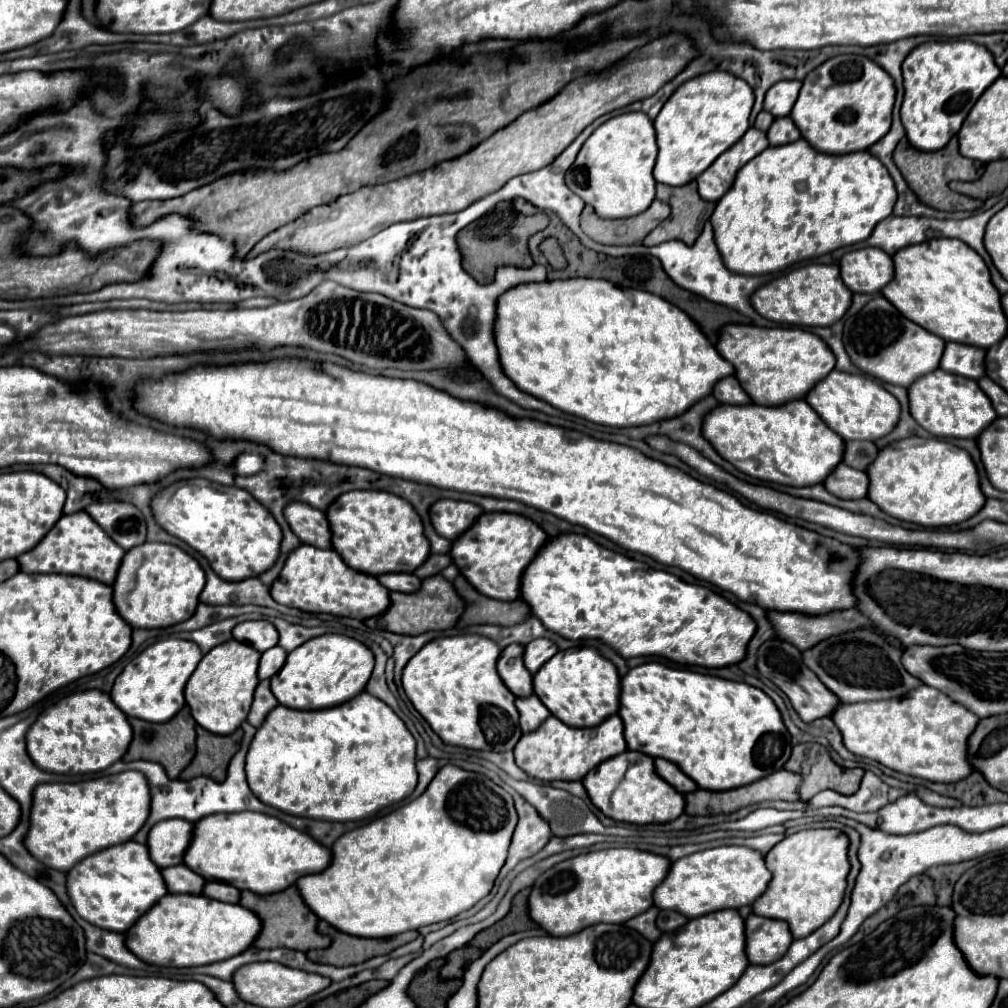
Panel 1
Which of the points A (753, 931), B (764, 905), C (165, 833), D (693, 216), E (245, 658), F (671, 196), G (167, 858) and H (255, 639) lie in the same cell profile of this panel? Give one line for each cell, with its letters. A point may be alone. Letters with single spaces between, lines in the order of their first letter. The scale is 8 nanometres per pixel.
A
B
C G
D F
E
H

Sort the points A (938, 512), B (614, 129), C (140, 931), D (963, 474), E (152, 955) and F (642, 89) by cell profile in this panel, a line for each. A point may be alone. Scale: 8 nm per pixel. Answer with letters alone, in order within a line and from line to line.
A D
B
C E
F

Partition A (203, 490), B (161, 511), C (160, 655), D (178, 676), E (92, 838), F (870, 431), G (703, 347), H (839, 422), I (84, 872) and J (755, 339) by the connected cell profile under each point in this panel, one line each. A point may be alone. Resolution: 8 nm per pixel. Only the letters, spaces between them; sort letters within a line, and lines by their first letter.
A B
C D
E
F H
G
I
J

